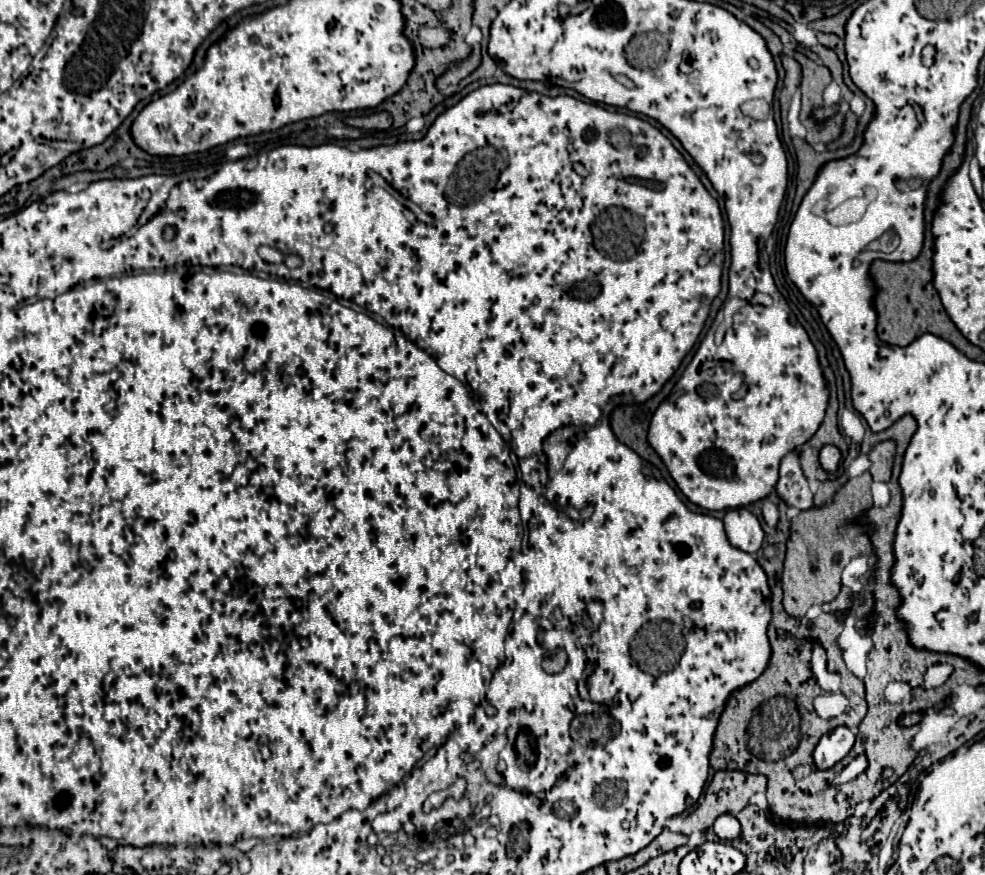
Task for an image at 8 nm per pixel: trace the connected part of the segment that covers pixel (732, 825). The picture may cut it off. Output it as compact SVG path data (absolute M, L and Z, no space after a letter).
M722 814L714 822L714 832L722 840L738 838L738 834L740 834L740 822L738 822L738 818L734 814Z

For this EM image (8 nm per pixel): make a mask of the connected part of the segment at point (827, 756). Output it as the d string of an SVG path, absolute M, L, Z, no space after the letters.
M838 726L820 738L814 750L814 762L820 770L832 768L850 752L852 746L854 746L852 730L848 726Z

